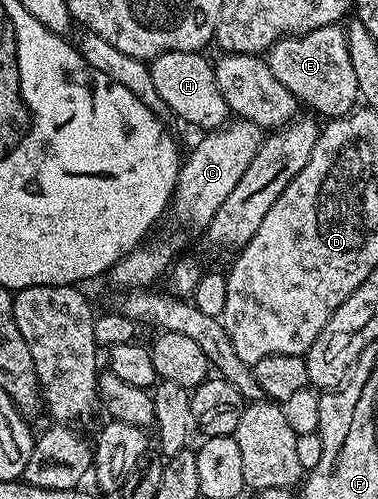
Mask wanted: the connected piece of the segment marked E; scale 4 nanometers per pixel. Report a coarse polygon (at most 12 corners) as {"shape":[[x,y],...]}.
{"shape":[[341,24],[283,37],[274,79],[321,118],[361,100]]}

